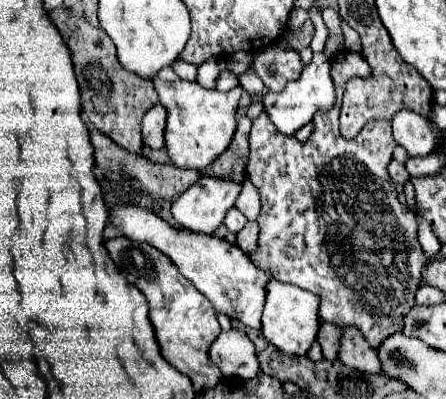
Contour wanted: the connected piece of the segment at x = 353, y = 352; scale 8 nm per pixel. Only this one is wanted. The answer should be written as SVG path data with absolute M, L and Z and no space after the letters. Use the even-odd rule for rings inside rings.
M355 328L343 330L339 360L349 368L365 374L379 374L383 370L379 362L379 354L375 354L375 348L371 348L361 336L361 332Z

